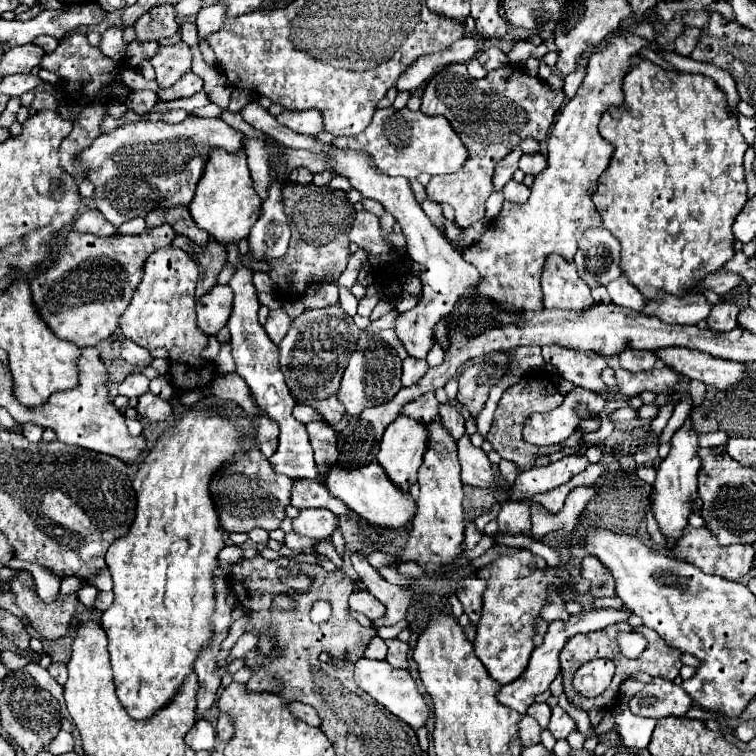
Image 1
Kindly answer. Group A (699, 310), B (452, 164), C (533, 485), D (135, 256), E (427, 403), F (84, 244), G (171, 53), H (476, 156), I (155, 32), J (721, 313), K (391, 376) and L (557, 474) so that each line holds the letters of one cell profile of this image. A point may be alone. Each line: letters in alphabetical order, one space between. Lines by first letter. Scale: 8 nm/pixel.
A
B
C L
D F
E
G
H
I
J
K

